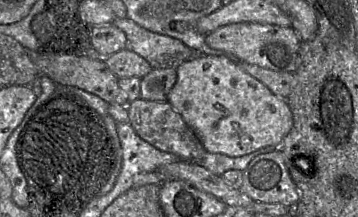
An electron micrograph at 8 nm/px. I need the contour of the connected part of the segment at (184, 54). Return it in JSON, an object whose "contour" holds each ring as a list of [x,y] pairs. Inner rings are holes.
{"contour":[[[115,18],[113,25],[125,33],[127,38],[127,48],[143,57],[153,68],[169,66],[177,67],[183,61],[196,57],[194,56],[195,51],[187,47],[180,40],[151,32],[128,18]]]}

